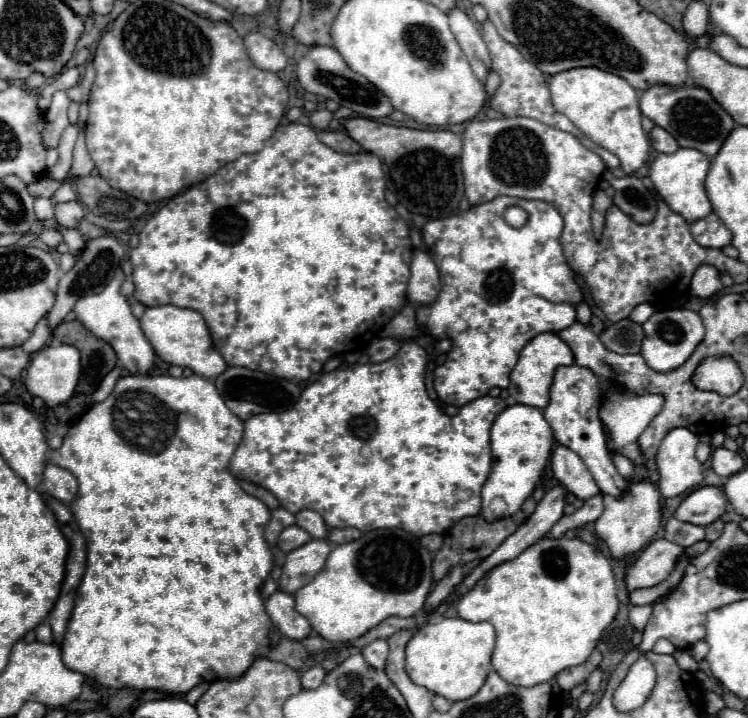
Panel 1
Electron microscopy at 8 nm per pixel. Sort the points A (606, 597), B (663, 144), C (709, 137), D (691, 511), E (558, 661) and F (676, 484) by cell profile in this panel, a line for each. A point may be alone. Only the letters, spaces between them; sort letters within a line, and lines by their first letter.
A E
B
C
D
F

